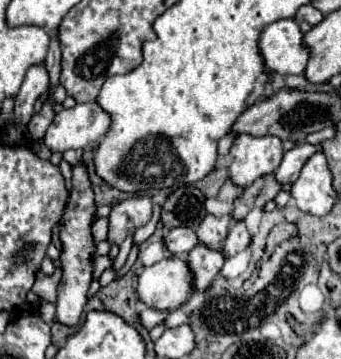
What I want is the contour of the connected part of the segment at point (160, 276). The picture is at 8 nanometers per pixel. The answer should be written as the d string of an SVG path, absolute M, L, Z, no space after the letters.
M169 257L139 273L137 283L139 299L153 309L173 311L189 303L195 297L195 287L191 287L191 269L185 259Z

